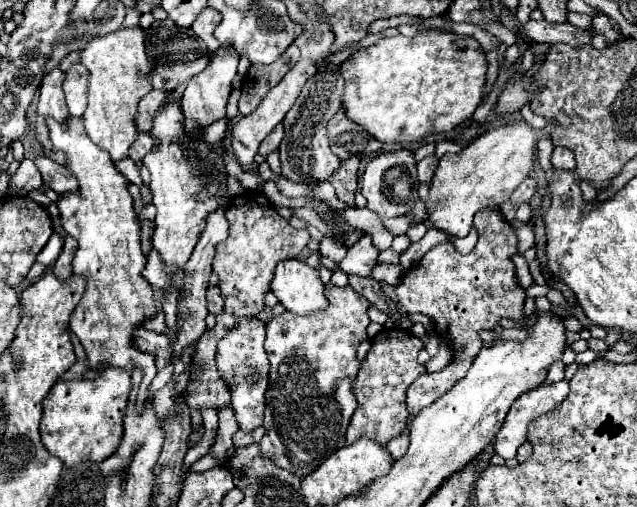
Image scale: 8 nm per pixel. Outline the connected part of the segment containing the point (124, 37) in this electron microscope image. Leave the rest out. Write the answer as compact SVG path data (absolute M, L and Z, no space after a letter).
M134 26L118 30L106 38L92 38L80 52L82 64L90 70L88 84L88 108L84 112L84 126L100 148L108 150L112 162L128 156L128 148L136 142L140 130L136 126L136 108L142 96L152 90L150 84L150 58L144 52L144 32Z

